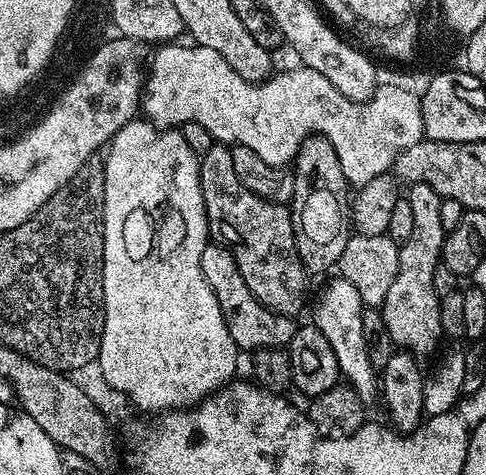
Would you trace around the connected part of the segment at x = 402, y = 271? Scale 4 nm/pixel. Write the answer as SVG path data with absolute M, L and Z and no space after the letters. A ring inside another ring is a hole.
M411 184L408 191L410 193L405 193L404 198L408 202L408 206L412 206L412 215L416 227L412 230L412 235L408 237L408 242L404 242L399 247L396 278L392 281L392 287L388 290L388 298L384 298L384 302L380 305L380 311L391 342L399 349L413 352L419 358L425 358L429 352L436 351L438 343L444 340L440 322L441 302L440 297L436 294L434 275L442 259L442 247L446 241L447 232L444 230L444 222L440 222L442 196L436 194L436 190L432 190L432 186L427 184Z

